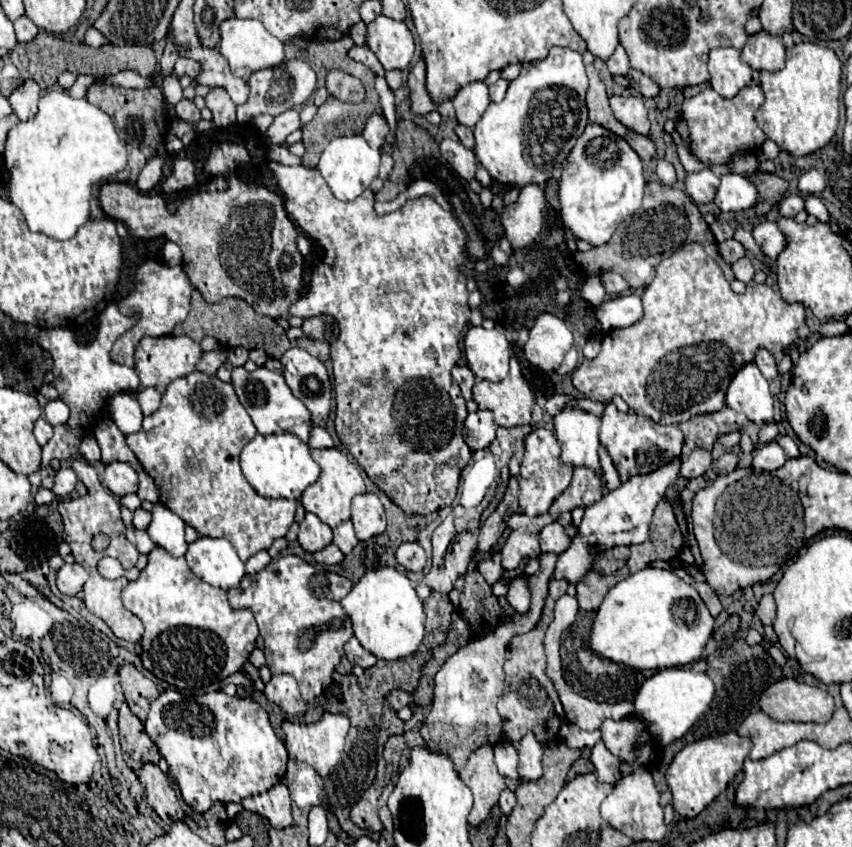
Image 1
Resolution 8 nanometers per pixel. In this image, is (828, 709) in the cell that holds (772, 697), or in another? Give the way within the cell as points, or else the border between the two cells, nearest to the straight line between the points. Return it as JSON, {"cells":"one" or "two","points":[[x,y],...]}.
{"cells":"one","points":[[800,702]]}

